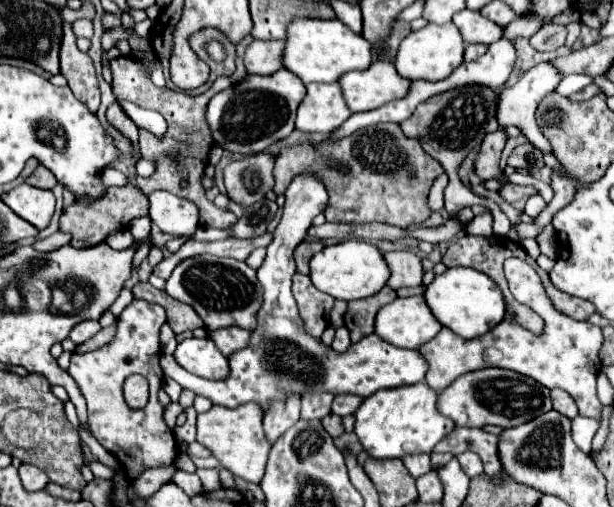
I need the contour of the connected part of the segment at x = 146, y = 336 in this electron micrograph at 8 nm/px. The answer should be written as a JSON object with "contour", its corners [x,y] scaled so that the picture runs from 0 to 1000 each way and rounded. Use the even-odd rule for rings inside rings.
{"contour":[[[217,590],[194,625],[191,661],[181,677],[158,692],[119,696],[112,736],[125,748],[142,787],[142,830],[155,866],[197,913],[207,941],[217,949],[246,921],[282,917],[288,901],[285,854],[265,830],[265,799],[256,791],[256,775],[265,759],[265,732],[259,724],[262,680],[259,649],[269,637],[269,609],[243,594]],[[226,736],[243,751],[243,795],[236,807],[213,807],[200,783],[200,751]]]}

